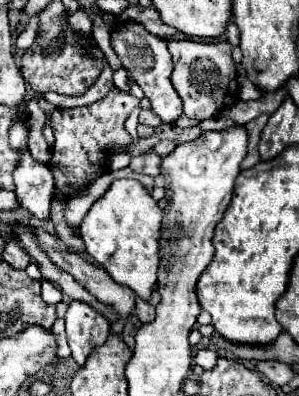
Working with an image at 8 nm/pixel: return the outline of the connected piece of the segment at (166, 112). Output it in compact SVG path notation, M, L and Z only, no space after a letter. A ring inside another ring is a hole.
M129 23L129 25L119 25L111 33L111 45L113 45L115 53L119 55L123 67L129 71L129 75L135 77L135 81L143 89L145 97L151 101L151 109L161 117L163 123L175 123L183 113L183 105L169 81L169 75L173 71L173 61L167 51L165 41L151 35L143 25Z

